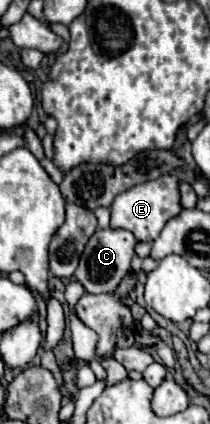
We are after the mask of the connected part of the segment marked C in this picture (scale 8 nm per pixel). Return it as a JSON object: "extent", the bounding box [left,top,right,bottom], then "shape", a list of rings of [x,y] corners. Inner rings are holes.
{"extent":[74,228,136,294],"shape":[[[96,228],[96,232],[92,234],[92,238],[86,244],[86,250],[80,258],[80,266],[74,274],[74,278],[86,288],[86,292],[92,292],[92,294],[114,290],[130,268],[130,262],[134,256],[134,246],[136,246],[136,238],[128,230]]]}

